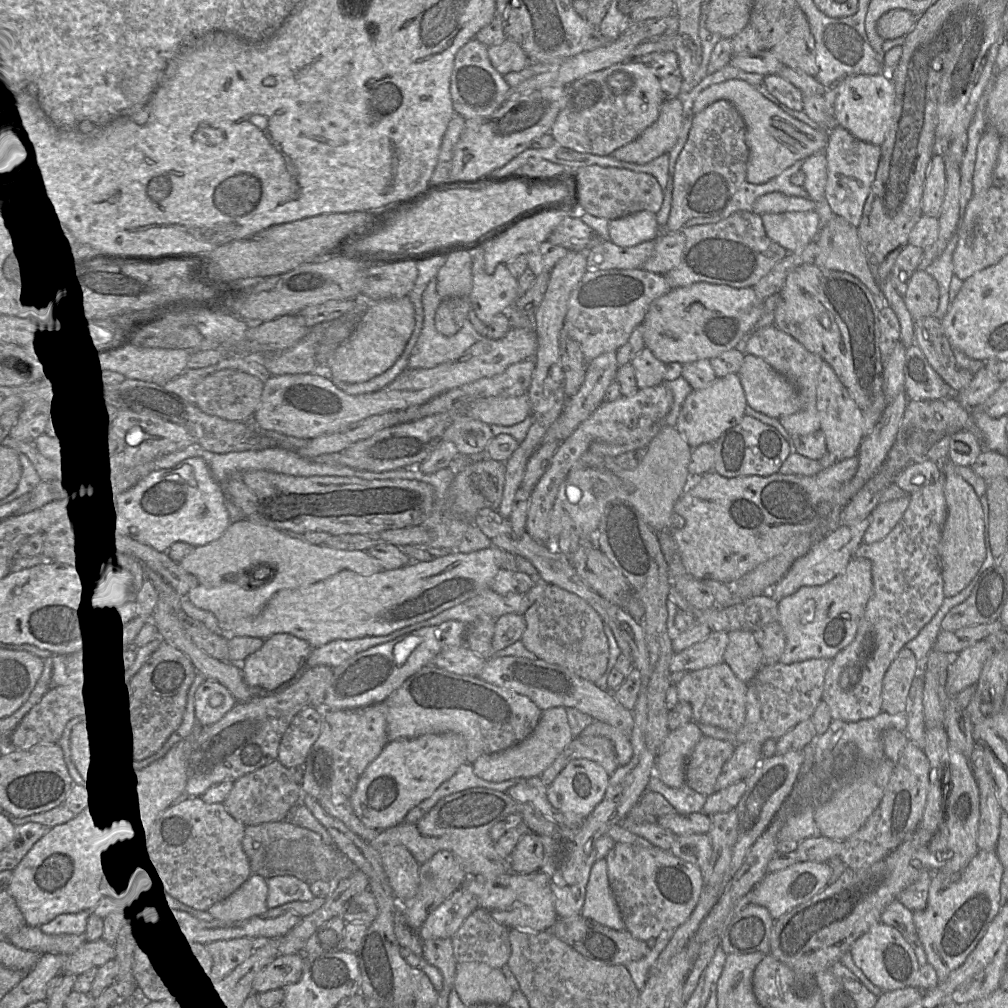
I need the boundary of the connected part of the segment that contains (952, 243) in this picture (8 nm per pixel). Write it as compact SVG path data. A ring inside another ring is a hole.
M956 231L949 240L942 254L925 269L927 273L935 278L939 286L939 305L934 316L940 321L945 316L950 306L950 283L952 276L954 275L952 256L957 242L958 233Z

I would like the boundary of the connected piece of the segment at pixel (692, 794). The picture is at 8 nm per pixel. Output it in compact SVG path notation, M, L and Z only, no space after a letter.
M655 772L647 784L647 790L660 793L680 814L702 812L708 797L687 785L671 788Z

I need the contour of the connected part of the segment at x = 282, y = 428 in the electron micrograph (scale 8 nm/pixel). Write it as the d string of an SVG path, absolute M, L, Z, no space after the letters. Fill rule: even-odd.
M511 327L507 334L498 340L482 337L457 360L429 369L406 368L381 390L360 395L349 395L341 391L333 380L326 376L315 374L271 376L264 383L260 404L254 416L262 429L311 440L370 416L424 404L451 389L500 374L515 363L534 359L536 350L537 336L533 328Z

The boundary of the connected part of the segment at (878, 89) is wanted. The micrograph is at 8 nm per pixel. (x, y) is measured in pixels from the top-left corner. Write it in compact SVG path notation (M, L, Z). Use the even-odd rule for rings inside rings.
M854 74L844 77L834 103L837 124L857 139L881 146L886 138L893 115L895 87L890 76Z

